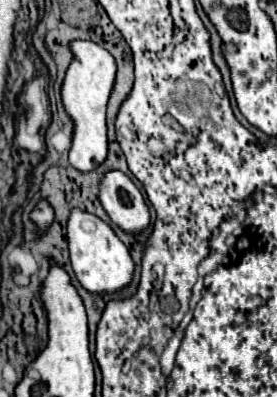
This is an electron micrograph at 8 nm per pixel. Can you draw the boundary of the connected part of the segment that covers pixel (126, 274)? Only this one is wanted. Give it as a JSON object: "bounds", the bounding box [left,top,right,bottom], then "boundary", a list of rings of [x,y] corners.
{"bounds":[67,209,135,295],"boundary":[[[73,209],[67,223],[67,241],[69,241],[71,267],[85,291],[97,295],[97,293],[119,293],[121,289],[129,287],[135,267],[133,259],[127,247],[119,241],[119,237],[105,221],[81,209]]]}

